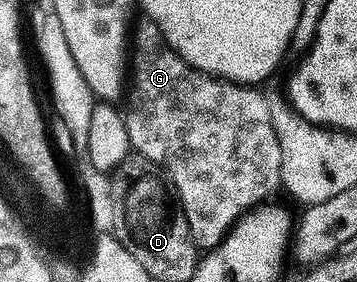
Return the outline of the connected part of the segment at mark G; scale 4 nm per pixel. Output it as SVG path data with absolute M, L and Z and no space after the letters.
M148 17L142 18L138 27L136 24L131 39L131 63L133 96L125 115L130 148L140 158L163 169L168 182L175 188L194 243L202 252L208 253L224 241L240 219L258 205L268 204L272 200L269 198L282 190L283 149L273 124L275 112L257 92L260 90L240 83L226 83L224 79L215 79L184 63L166 45L163 33Z

